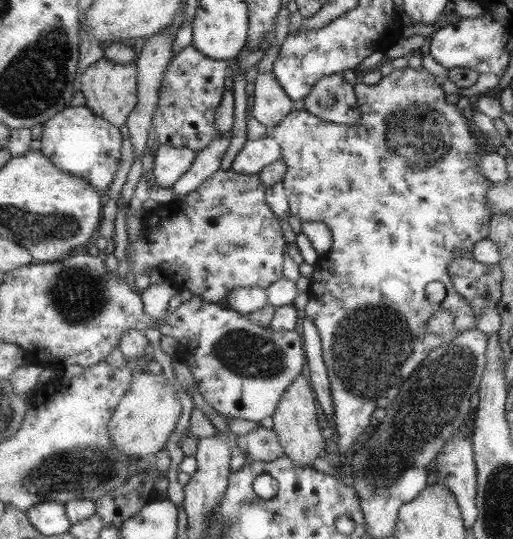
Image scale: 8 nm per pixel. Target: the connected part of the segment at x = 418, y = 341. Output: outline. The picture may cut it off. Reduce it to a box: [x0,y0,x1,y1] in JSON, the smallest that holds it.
[265,66,494,453]

